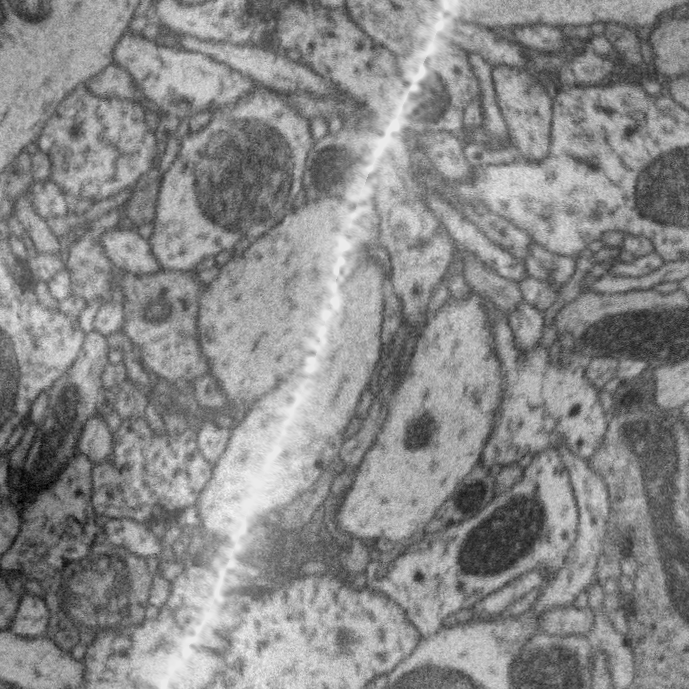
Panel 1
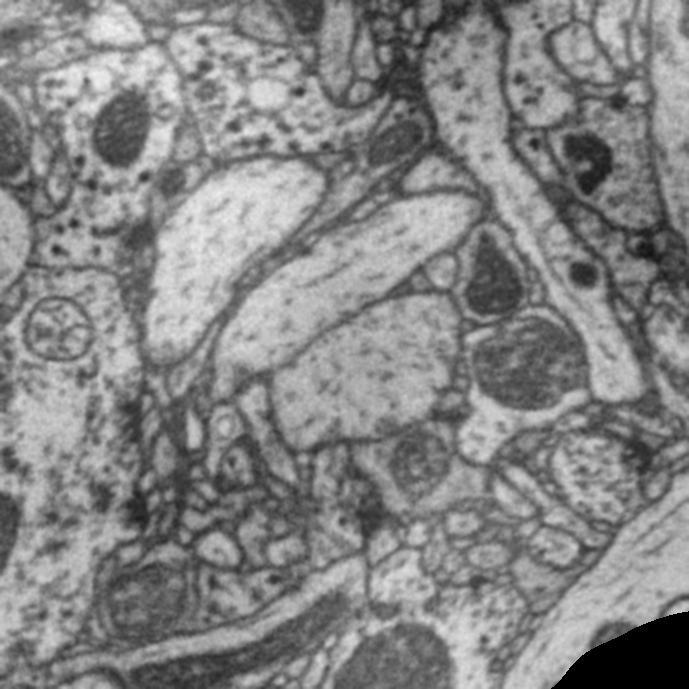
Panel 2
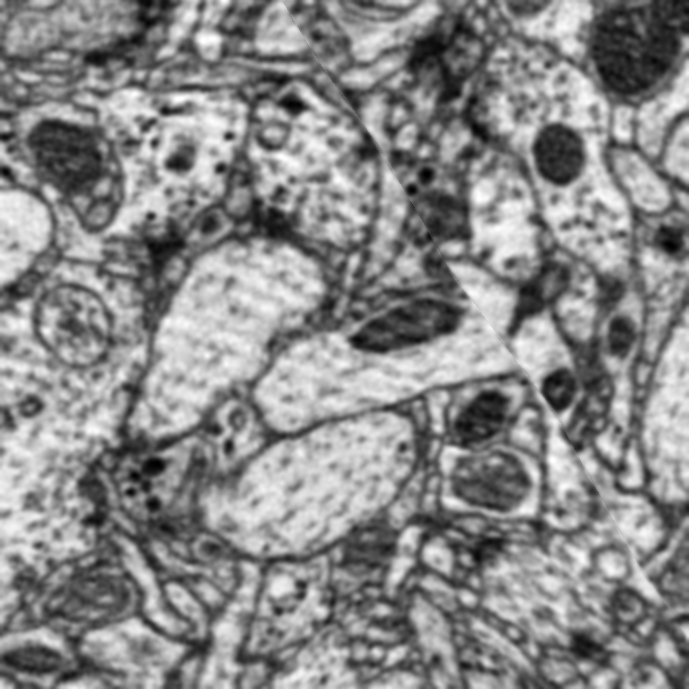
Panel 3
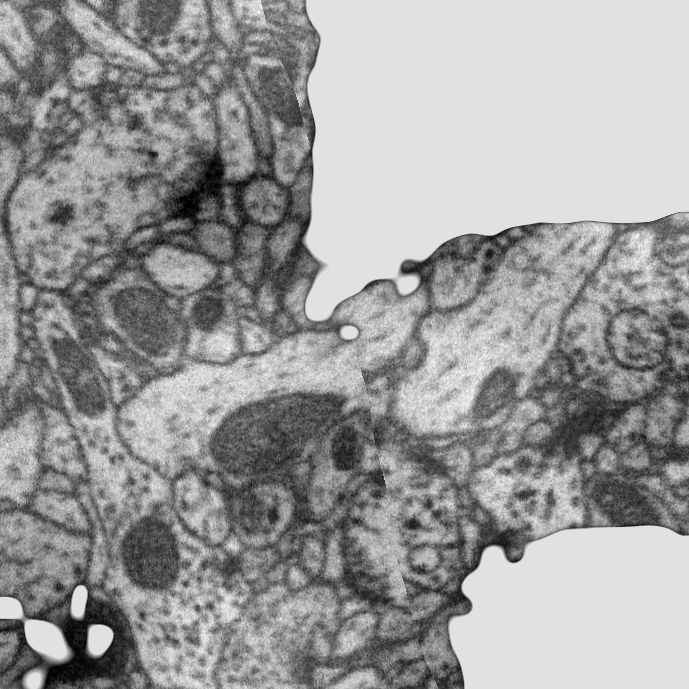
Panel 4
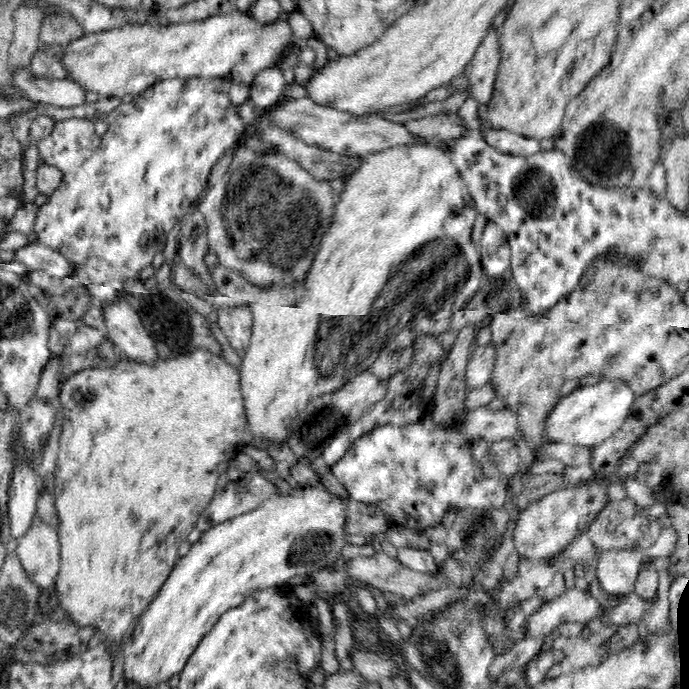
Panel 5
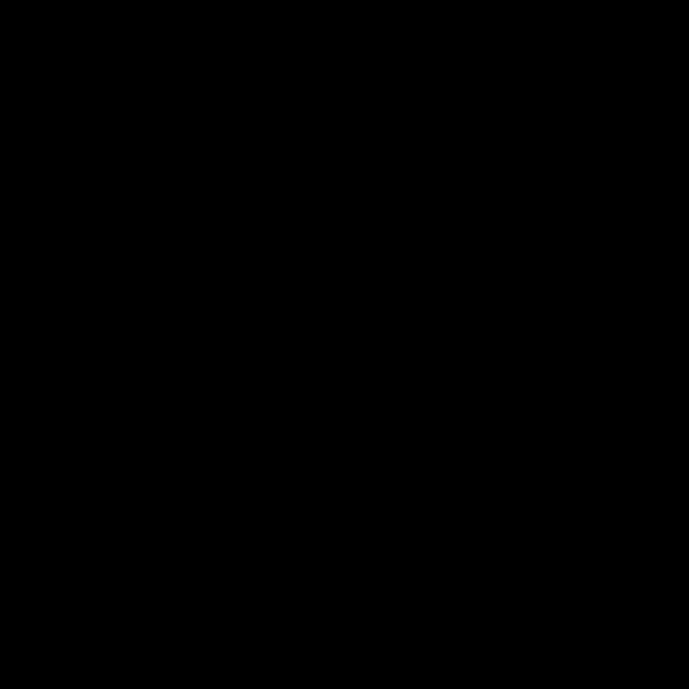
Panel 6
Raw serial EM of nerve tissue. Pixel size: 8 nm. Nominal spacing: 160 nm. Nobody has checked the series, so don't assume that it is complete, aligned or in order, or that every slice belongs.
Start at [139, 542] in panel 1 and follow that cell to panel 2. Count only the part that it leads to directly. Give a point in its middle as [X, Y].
[216, 547]

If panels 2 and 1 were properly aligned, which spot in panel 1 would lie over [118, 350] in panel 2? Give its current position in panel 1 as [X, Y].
[309, 597]

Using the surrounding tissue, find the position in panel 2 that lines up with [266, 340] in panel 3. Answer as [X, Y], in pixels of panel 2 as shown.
[248, 271]

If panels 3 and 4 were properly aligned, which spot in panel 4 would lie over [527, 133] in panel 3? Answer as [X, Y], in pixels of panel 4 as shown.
[181, 576]

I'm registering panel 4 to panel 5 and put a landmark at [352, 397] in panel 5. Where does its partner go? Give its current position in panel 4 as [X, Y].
[327, 450]

